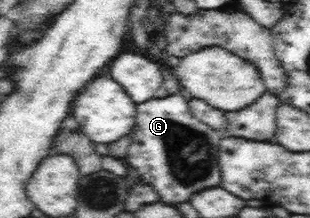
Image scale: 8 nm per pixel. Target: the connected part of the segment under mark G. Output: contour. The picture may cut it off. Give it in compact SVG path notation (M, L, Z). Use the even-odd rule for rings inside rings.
M183 96L155 98L151 102L137 104L136 108L137 126L133 128L133 142L128 147L123 164L127 164L129 170L137 170L143 181L153 184L163 202L189 202L195 192L220 187L217 152L223 136L191 116Z

